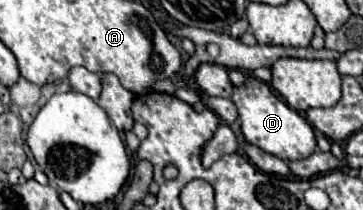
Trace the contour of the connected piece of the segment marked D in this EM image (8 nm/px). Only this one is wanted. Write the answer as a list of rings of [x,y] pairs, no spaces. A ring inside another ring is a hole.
[[[248,76],[242,86],[234,88],[230,100],[238,108],[240,128],[246,142],[288,162],[308,158],[316,150],[314,128],[306,122],[306,118],[302,118],[294,108],[290,108],[276,92],[272,92],[272,88],[266,82]]]

